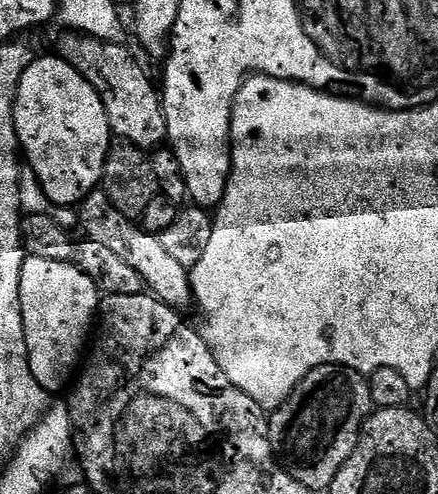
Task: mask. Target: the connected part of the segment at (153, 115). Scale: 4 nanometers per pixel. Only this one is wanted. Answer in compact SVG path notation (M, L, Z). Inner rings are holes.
M71 31L59 41L58 56L62 57L101 95L111 120L112 134L120 142L137 145L144 151L155 151L168 140L167 116L163 110L163 99L160 90L151 82L143 65L119 41L102 41L96 37L80 35Z

